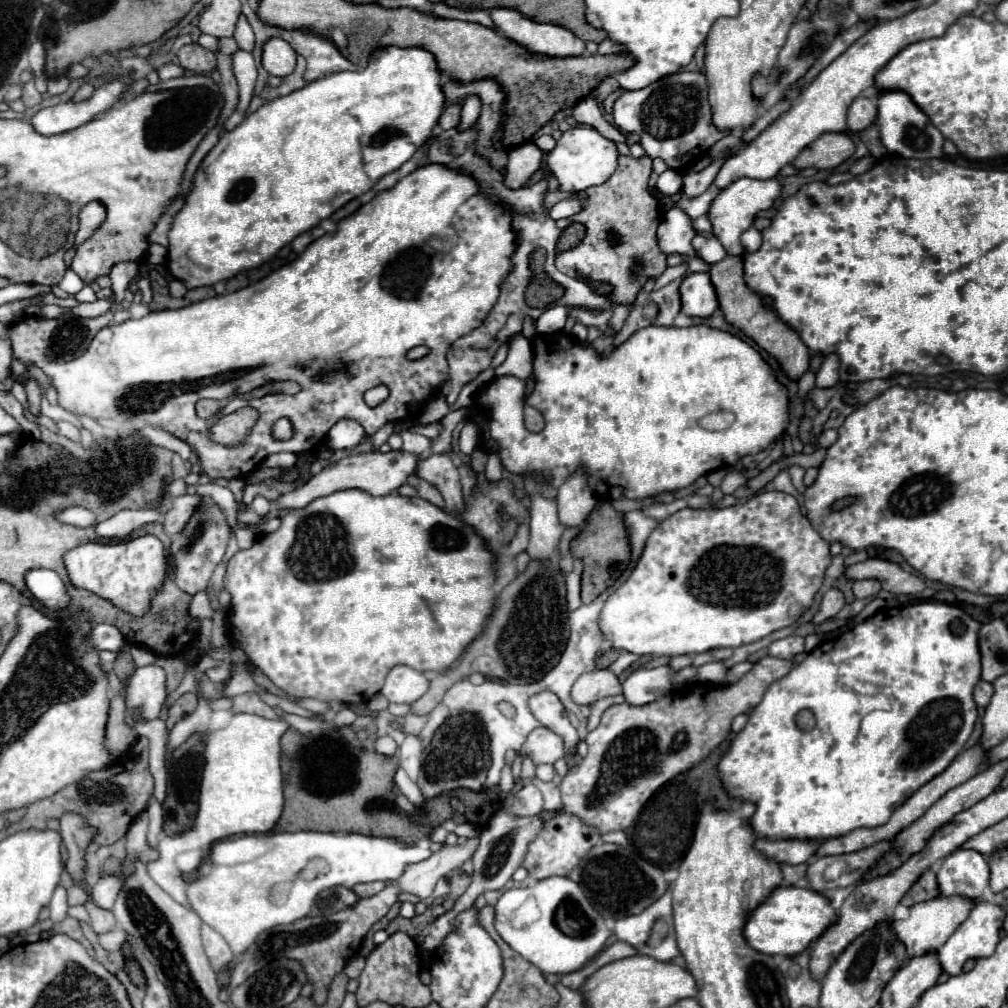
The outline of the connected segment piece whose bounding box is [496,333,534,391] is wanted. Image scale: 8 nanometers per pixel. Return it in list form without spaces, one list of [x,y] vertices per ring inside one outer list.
[[[516,333],[508,339],[508,357],[502,365],[496,367],[496,375],[514,375],[528,383],[528,391],[532,389],[532,343]]]

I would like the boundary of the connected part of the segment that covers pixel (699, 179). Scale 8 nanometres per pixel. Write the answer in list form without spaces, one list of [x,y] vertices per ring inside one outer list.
[[[716,157],[708,167],[704,167],[702,171],[688,171],[686,175],[684,175],[684,187],[682,187],[682,191],[688,195],[688,197],[696,197],[696,195],[700,195],[700,193],[704,193],[710,185],[712,185],[712,181],[714,181],[714,177],[716,177],[716,173],[720,171],[720,167],[722,167],[722,163],[726,161],[726,157]]]

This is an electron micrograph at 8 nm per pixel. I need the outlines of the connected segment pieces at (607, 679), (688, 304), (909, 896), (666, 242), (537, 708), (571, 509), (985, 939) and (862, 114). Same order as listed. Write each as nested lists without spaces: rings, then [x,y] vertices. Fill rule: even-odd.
[[[594,669],[578,677],[572,687],[572,701],[576,705],[594,705],[596,701],[612,695],[620,695],[622,685],[610,669]]]
[[[690,273],[680,285],[682,309],[688,317],[710,317],[718,309],[718,299],[708,273]]]
[[[926,871],[916,883],[914,887],[904,895],[904,899],[900,901],[906,907],[912,907],[914,903],[922,903],[922,901],[930,901],[938,897],[938,883],[936,883],[936,875],[932,871]]]
[[[672,207],[670,211],[666,211],[660,227],[658,227],[658,245],[662,247],[662,251],[666,255],[670,253],[682,253],[688,257],[694,257],[696,251],[690,245],[692,237],[696,235],[696,231],[690,225],[690,217],[678,209]]]
[[[544,691],[544,693],[530,697],[530,709],[544,727],[548,727],[550,731],[554,731],[556,735],[560,735],[564,739],[566,753],[572,753],[578,747],[580,737],[578,737],[576,729],[572,727],[572,723],[568,721],[566,709],[562,707],[560,699],[554,693]]]
[[[576,471],[558,489],[558,517],[564,527],[578,527],[586,521],[596,505],[596,497],[586,483],[586,473]]]
[[[978,903],[970,915],[966,917],[966,921],[950,935],[950,939],[936,951],[936,957],[940,961],[940,967],[944,973],[948,975],[960,975],[962,973],[962,967],[968,959],[982,959],[982,957],[990,957],[1000,941],[1000,927],[1002,927],[1002,921],[1004,921],[1004,915],[1006,911],[992,905],[992,903]]]
[[[858,97],[848,109],[848,129],[852,133],[860,133],[876,121],[876,115],[878,115],[876,103],[872,99]]]

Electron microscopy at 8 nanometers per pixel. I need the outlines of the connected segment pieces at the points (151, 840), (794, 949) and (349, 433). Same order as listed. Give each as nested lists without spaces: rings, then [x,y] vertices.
[[[156,797],[150,799],[148,805],[148,815],[150,815],[150,829],[148,829],[148,845],[156,847],[158,845],[158,837],[162,833],[162,817],[164,817],[164,809],[158,803]]]
[[[778,887],[756,911],[750,913],[744,927],[744,937],[764,955],[794,957],[806,951],[808,945],[814,943],[822,931],[830,927],[830,923],[834,923],[834,919],[838,919],[838,911],[822,893],[800,887]]]
[[[340,419],[326,437],[330,449],[352,449],[366,437],[364,427],[356,419]]]

